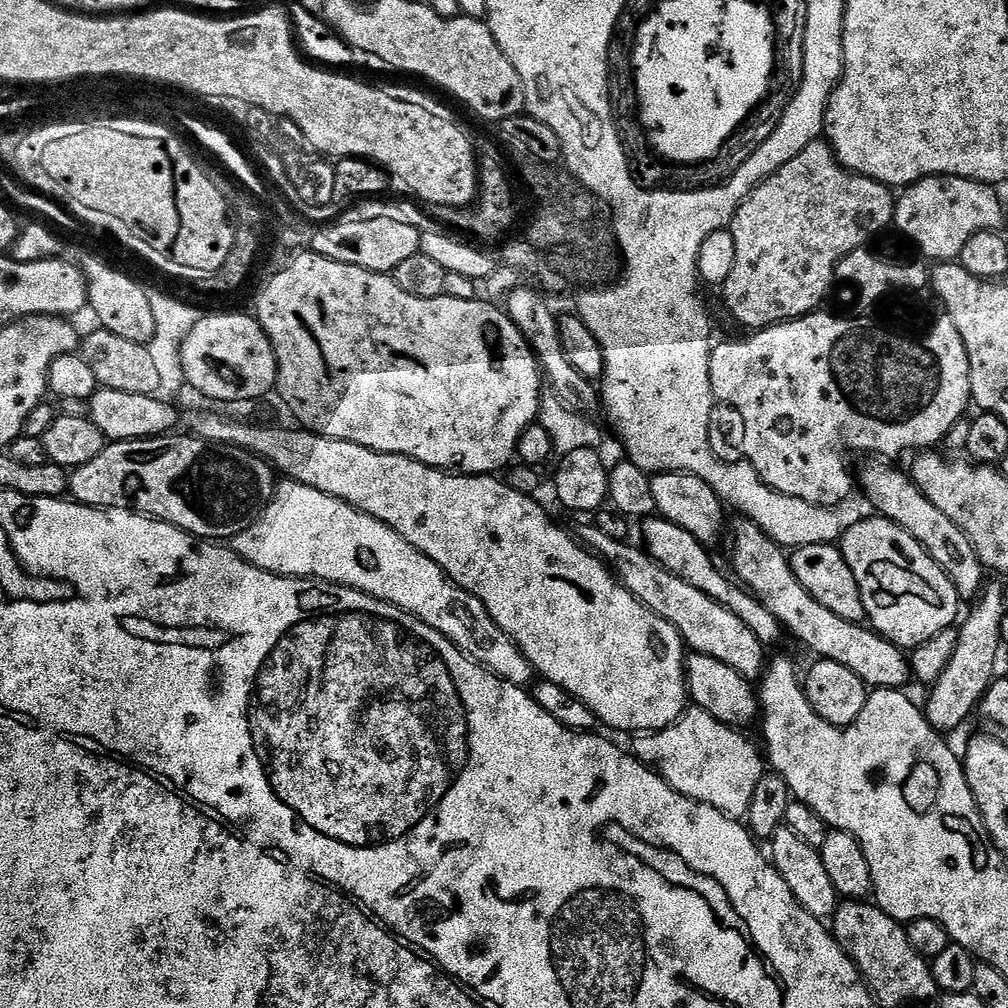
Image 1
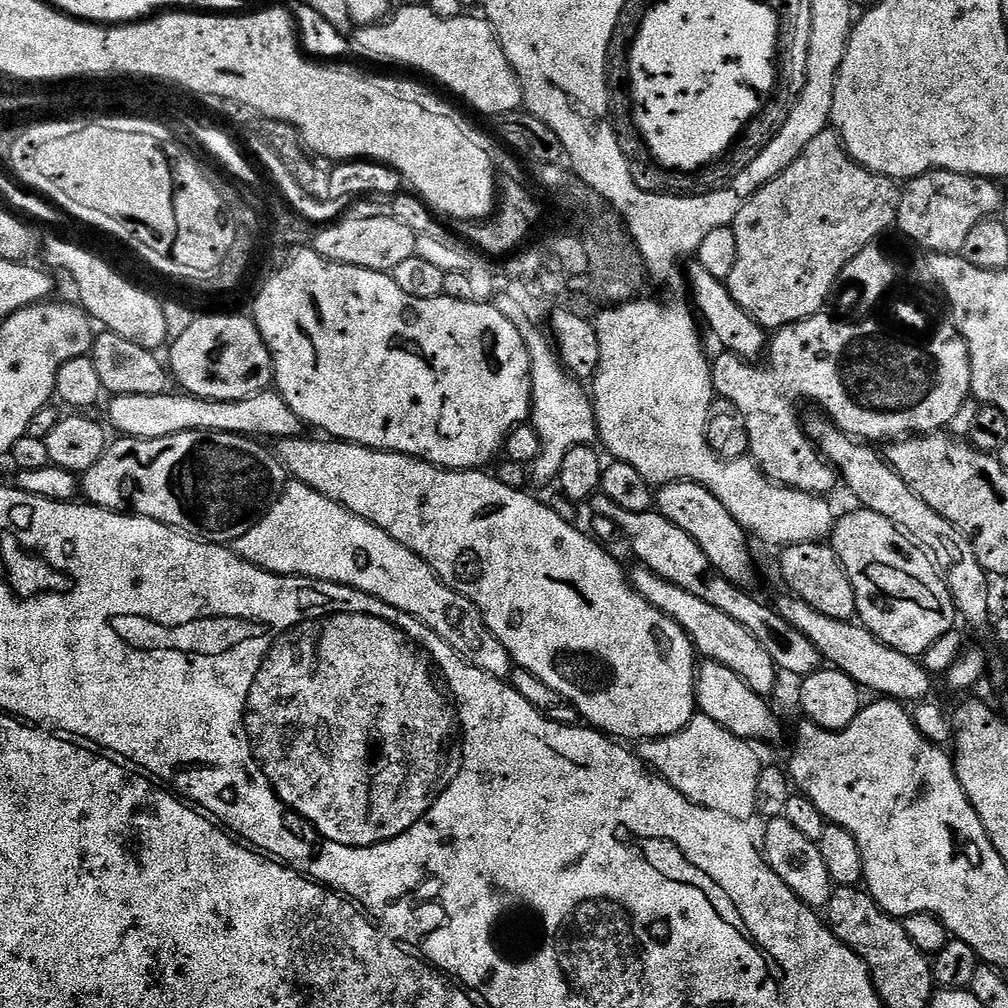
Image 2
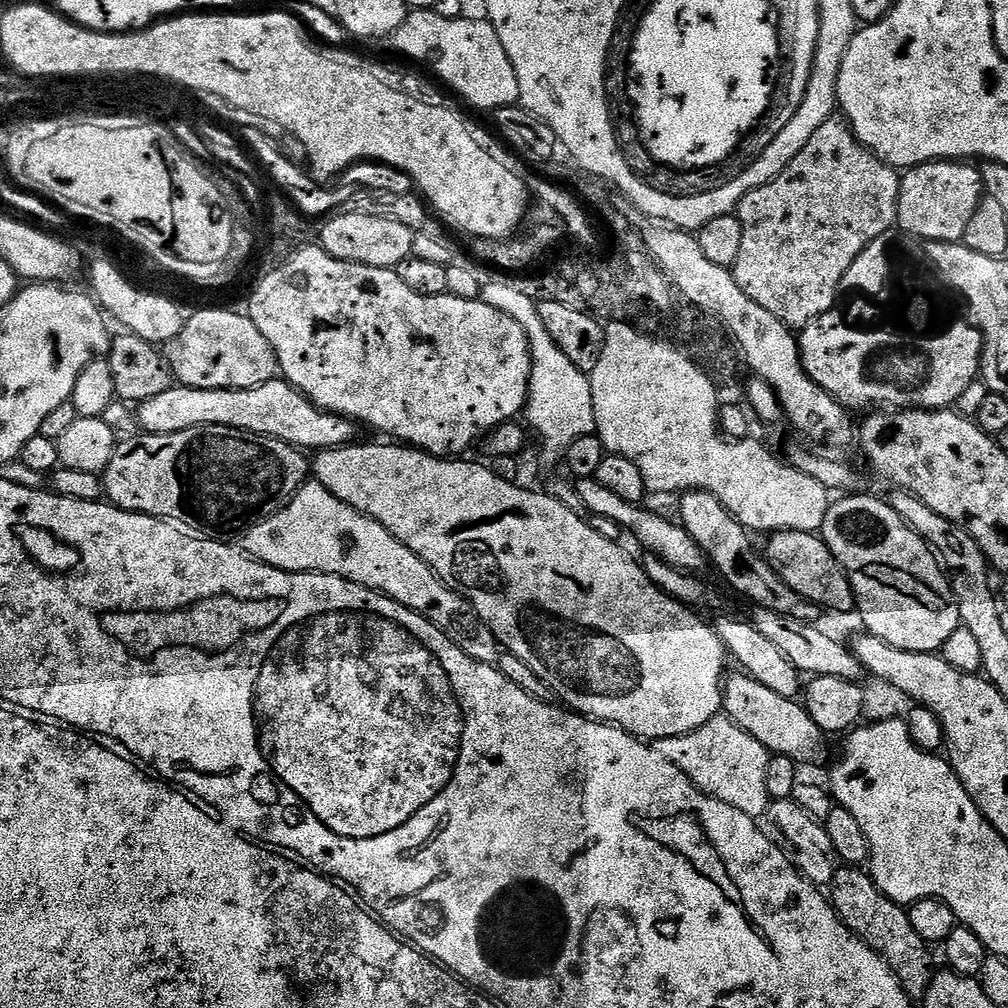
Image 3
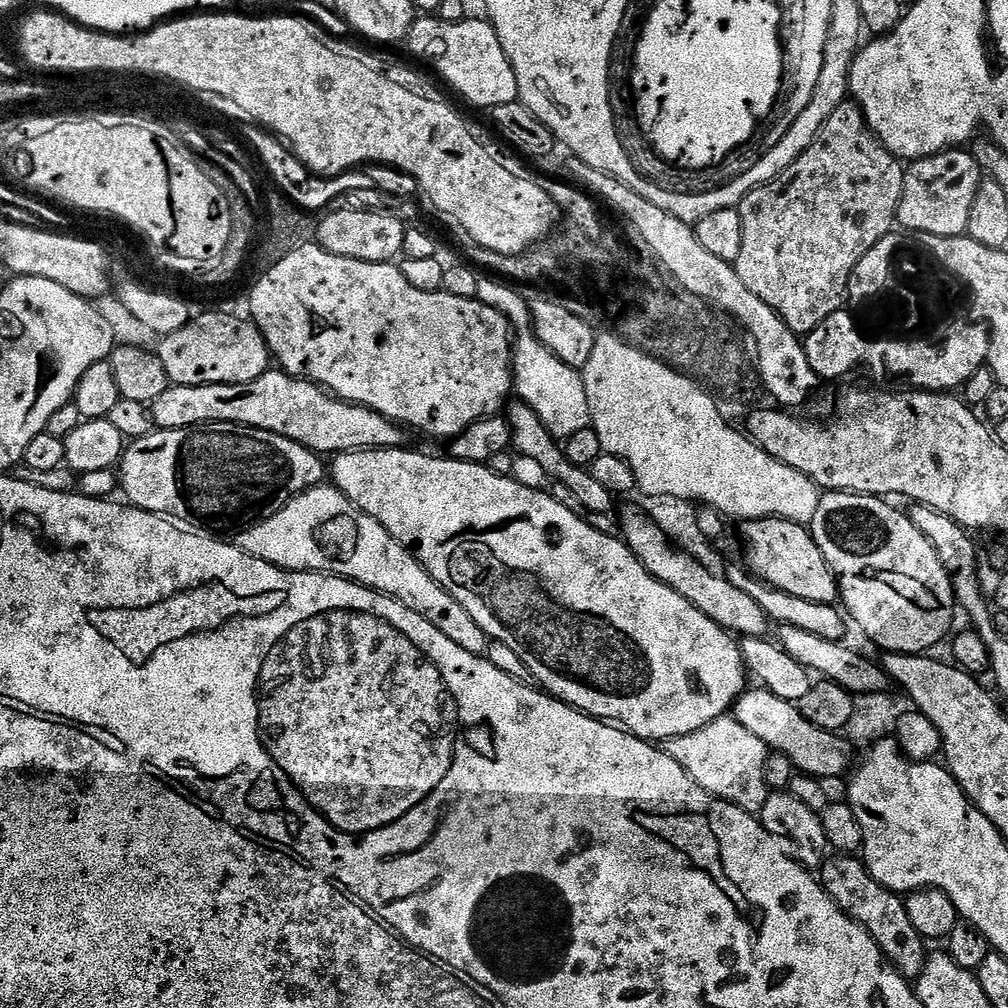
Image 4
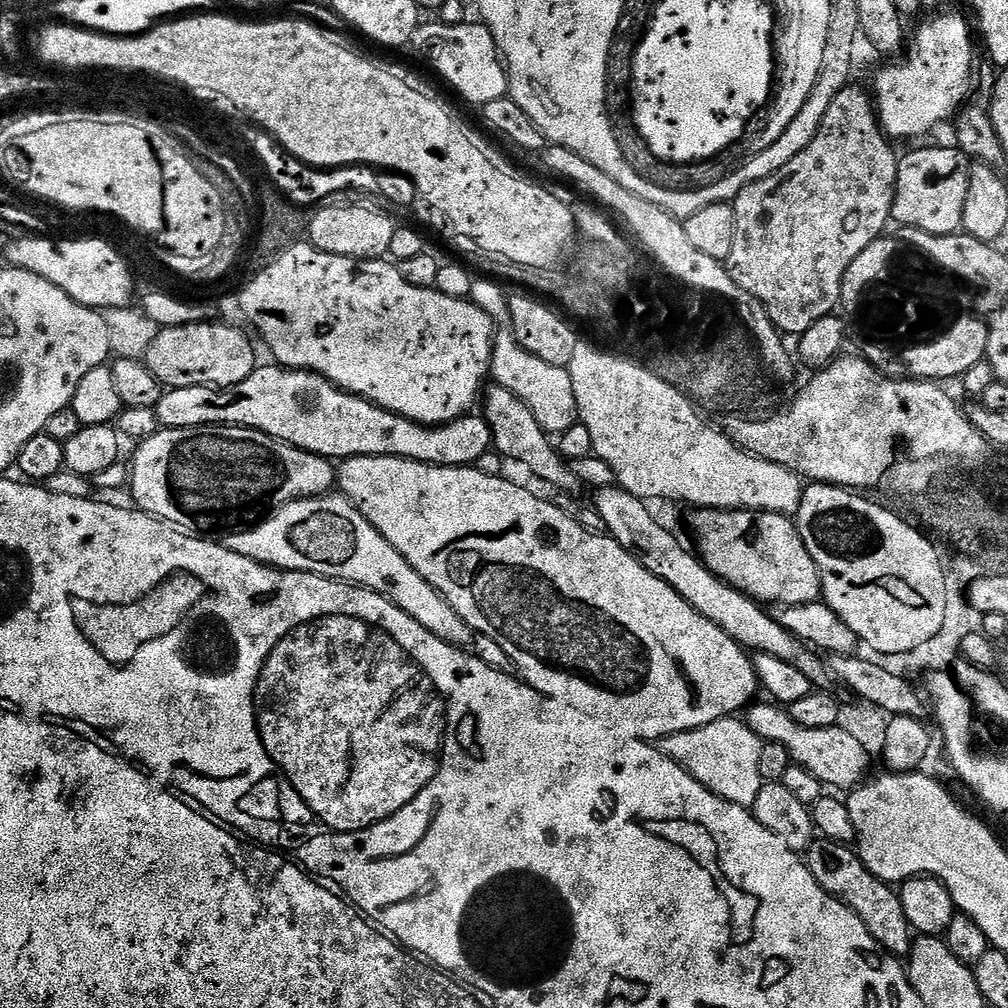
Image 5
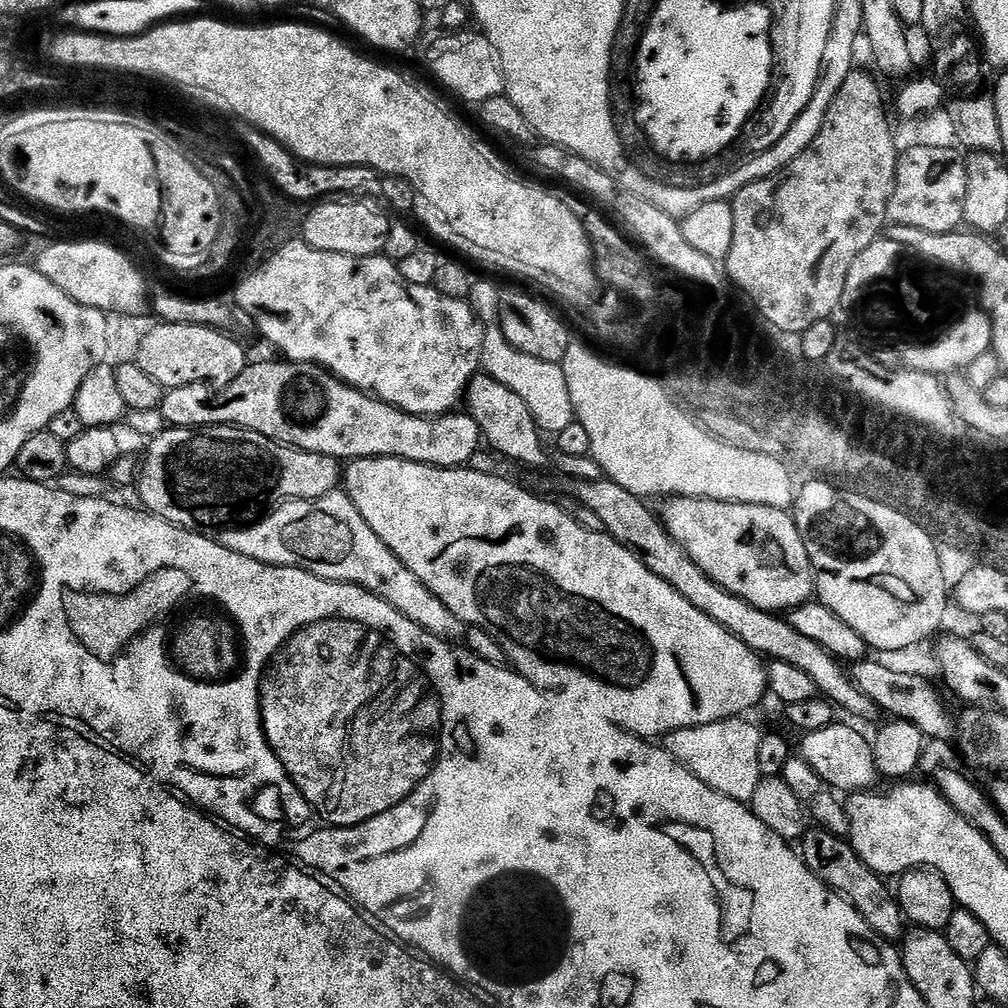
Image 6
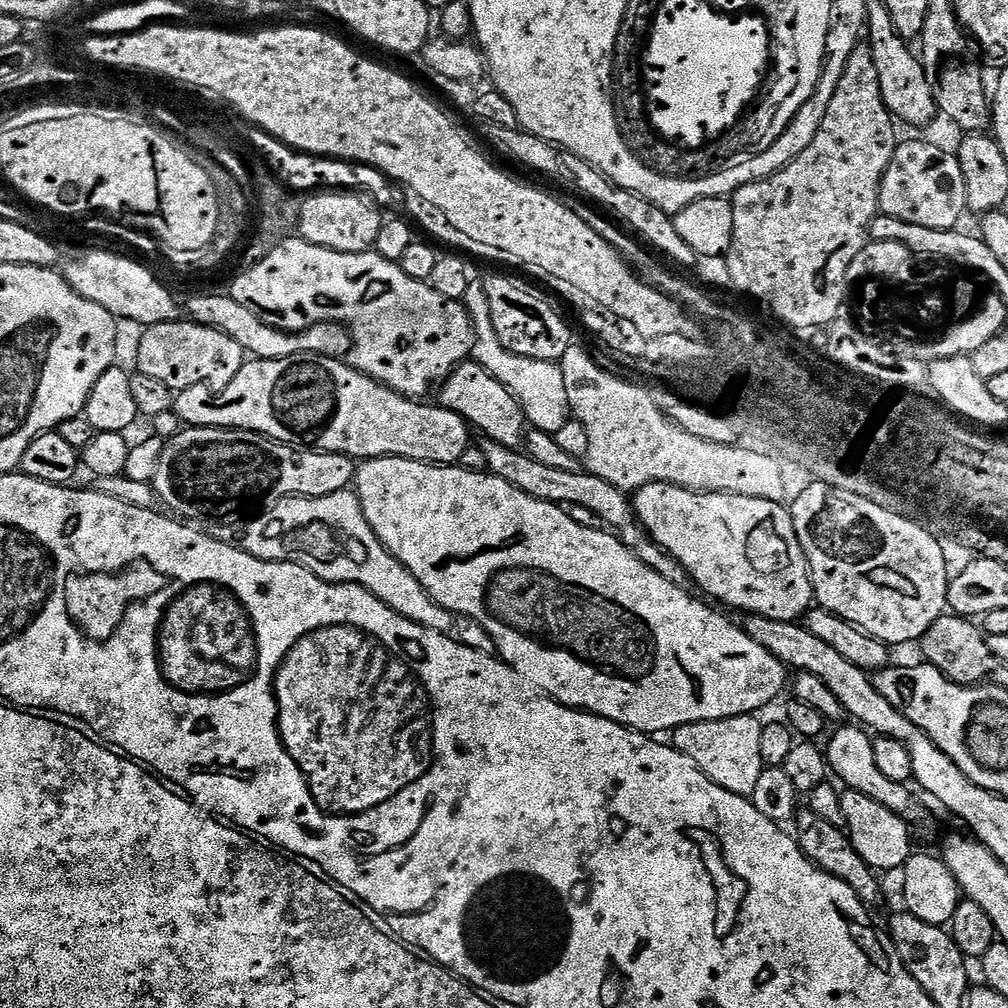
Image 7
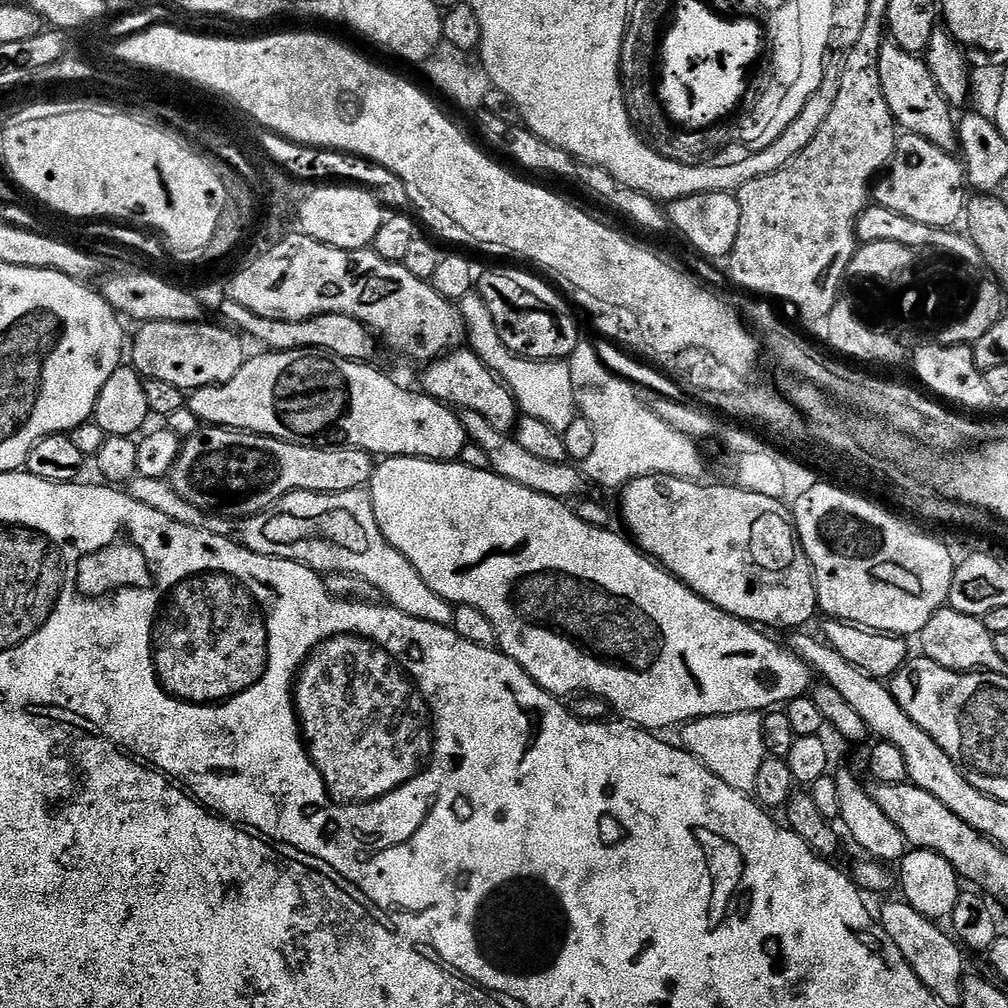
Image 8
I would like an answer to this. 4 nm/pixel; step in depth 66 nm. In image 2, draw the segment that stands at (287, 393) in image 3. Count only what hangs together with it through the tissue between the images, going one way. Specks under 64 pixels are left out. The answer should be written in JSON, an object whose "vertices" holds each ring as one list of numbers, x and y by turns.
{"vertices":[[265,390,256,396,234,402,203,400,197,396,179,394,172,396,112,396,108,404,107,423,120,431,119,435,133,440,157,440,179,432,233,432,253,438,296,438,301,435,302,425,294,410,275,390]]}

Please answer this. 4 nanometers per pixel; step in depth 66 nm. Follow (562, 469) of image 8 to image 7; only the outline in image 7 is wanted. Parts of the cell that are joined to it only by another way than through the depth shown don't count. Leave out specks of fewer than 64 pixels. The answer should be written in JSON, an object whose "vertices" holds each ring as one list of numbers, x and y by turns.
{"vertices":[[481,439,478,447,482,450,482,454,486,454,486,466,492,475,510,482,510,486,522,490,522,494,530,494,530,498,538,498,542,502,550,502,551,504,561,506,570,504,586,506,586,510,591,510,594,514,598,514,598,518,602,518,604,524,611,529,615,536,643,564,650,566,650,570,662,574,662,578,666,578,674,586,683,589,689,587,690,581,686,570,671,554,659,548,648,537,648,532,645,531,639,520,636,519,636,512,632,509,629,493,624,492,618,486,610,486,610,482,592,475,587,470,570,473,568,470,558,470,553,467,542,466,542,463,536,462,527,451,507,448,493,440]]}

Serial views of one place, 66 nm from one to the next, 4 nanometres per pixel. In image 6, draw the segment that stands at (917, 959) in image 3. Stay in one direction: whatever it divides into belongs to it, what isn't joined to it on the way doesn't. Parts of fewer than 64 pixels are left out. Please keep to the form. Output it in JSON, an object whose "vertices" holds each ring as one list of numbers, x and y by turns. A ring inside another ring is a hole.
{"vertices":[[819,826,807,829,800,840,800,853,804,863,824,884,847,896,862,918,885,940,899,941,906,932,904,912,897,897,885,885,885,879,870,870,843,837,836,837],[813,828,813,829,812,829],[905,927,905,928,904,928]]}

